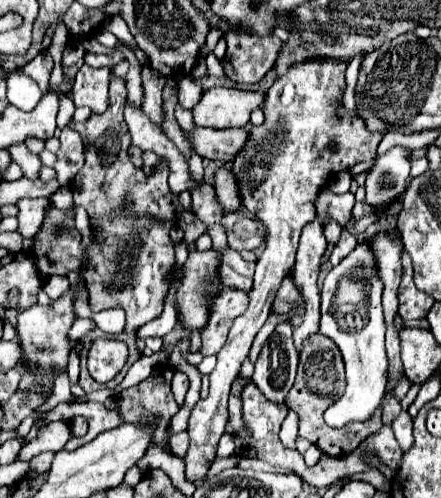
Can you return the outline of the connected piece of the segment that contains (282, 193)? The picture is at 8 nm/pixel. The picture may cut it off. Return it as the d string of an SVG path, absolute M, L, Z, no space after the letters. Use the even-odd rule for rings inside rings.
M306 61L304 65L294 65L284 77L276 79L276 83L266 91L264 103L260 105L260 109L264 111L264 123L252 125L248 129L248 133L250 133L248 141L244 143L244 147L236 153L236 157L232 161L232 173L236 177L238 193L240 193L238 211L254 213L254 217L262 221L262 225L266 227L266 249L256 263L254 289L250 293L248 313L244 313L242 317L238 317L234 321L228 341L222 347L222 351L218 353L218 363L216 363L214 371L210 373L210 395L196 403L196 407L192 409L190 421L188 421L188 435L192 439L190 439L190 447L188 447L188 455L186 455L186 475L190 481L204 479L212 461L216 459L218 439L224 433L224 427L228 421L230 385L232 385L234 377L238 375L242 361L248 357L256 333L260 331L266 317L270 315L270 305L274 301L276 289L280 287L280 281L284 279L284 273L288 273L294 265L294 257L296 257L296 249L298 249L298 241L300 241L300 233L302 233L304 225L312 223L316 219L314 201L316 201L318 193L322 189L326 189L330 185L330 181L334 181L336 173L352 169L356 163L372 161L376 157L376 147L378 147L380 139L384 137L384 133L368 131L364 121L360 119L358 111L352 111L352 113L344 111L344 107L342 107L342 95L346 91L344 71L346 71L346 65L338 63L338 61ZM332 141L336 141L336 147L338 147L336 151L328 149L328 145Z

